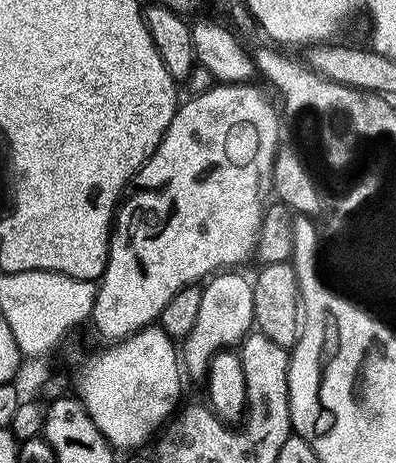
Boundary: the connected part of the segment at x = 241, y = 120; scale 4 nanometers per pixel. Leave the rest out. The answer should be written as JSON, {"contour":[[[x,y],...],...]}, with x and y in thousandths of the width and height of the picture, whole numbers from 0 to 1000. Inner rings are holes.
{"contour":[[[543,181],[513,203],[492,203],[475,210],[449,231],[449,240],[434,251],[434,268],[414,285],[394,328],[361,354],[348,374],[333,387],[333,408],[316,421],[313,434],[293,456],[293,469],[283,482],[278,510],[278,551],[268,564],[268,583],[253,603],[247,637],[237,659],[232,698],[237,713],[260,730],[260,741],[285,743],[328,730],[346,713],[361,713],[366,704],[386,704],[402,693],[434,639],[455,631],[470,618],[487,618],[528,603],[533,596],[568,585],[573,579],[601,579],[609,566],[639,559],[646,549],[652,510],[662,503],[662,475],[667,469],[667,434],[662,436],[662,382],[667,387],[684,374],[692,341],[707,322],[702,307],[702,246],[692,240],[687,222],[672,214],[662,194],[649,194],[641,181]]]}

